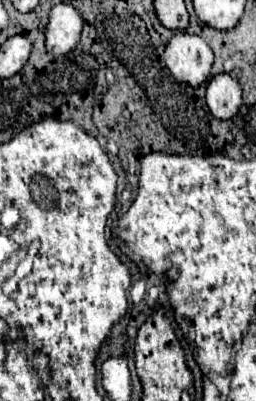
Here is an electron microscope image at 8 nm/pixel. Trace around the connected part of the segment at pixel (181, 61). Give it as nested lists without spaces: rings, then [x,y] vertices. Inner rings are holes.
[[[176,32],[164,50],[164,62],[178,82],[198,88],[210,76],[214,52],[200,36]]]

